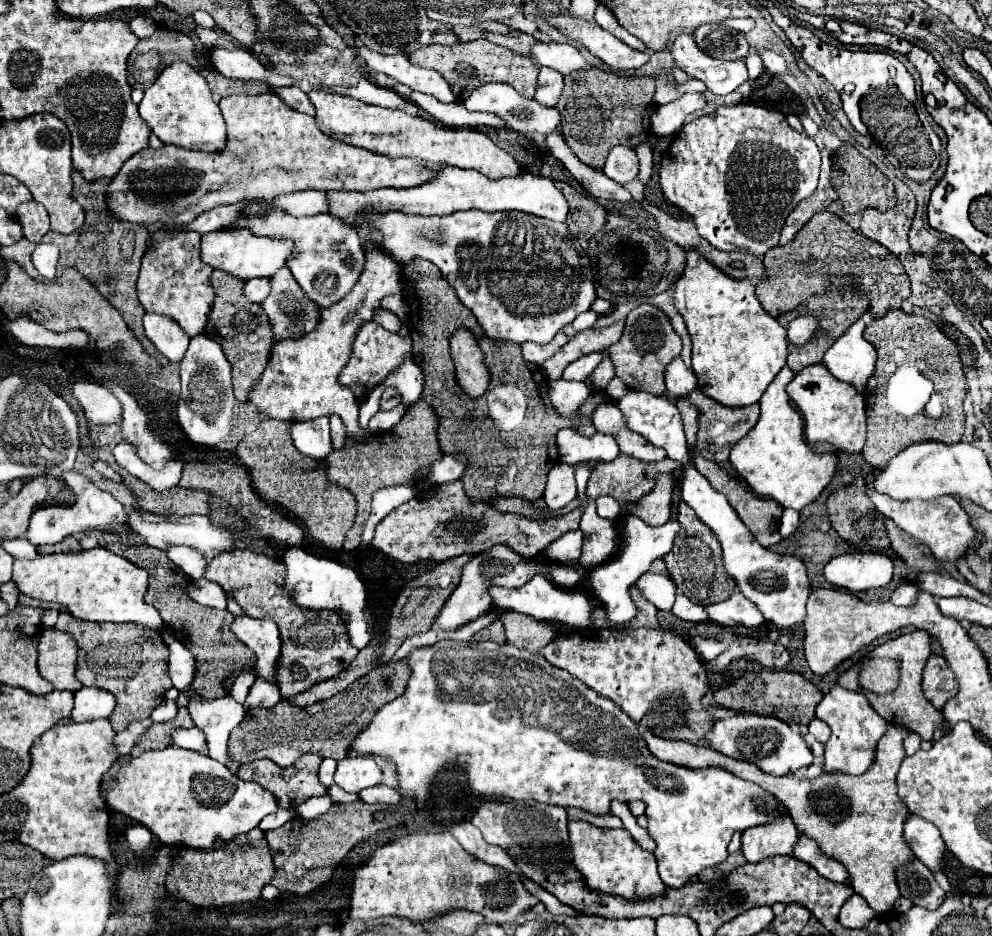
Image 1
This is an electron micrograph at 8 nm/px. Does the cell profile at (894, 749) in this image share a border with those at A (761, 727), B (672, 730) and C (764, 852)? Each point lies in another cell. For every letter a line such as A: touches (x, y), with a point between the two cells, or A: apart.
A: touches (744, 760)
B: touches (667, 737)
C: touches (791, 817)

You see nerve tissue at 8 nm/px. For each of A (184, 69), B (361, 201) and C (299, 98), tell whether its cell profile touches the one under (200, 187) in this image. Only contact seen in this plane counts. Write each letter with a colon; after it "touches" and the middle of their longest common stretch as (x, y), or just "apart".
A: touches (206, 151)
B: touches (382, 187)
C: touches (290, 106)

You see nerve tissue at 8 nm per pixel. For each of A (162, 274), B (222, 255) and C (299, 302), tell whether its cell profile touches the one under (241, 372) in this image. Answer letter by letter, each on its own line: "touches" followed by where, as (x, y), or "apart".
A: touches (212, 300)
B: touches (230, 274)
C: touches (268, 323)

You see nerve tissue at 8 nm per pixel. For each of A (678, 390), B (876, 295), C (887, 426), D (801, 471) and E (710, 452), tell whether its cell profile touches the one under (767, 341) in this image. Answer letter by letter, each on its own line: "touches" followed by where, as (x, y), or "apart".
A: touches (696, 378)
B: touches (762, 305)
C: apart
D: touches (770, 383)
E: touches (722, 403)

